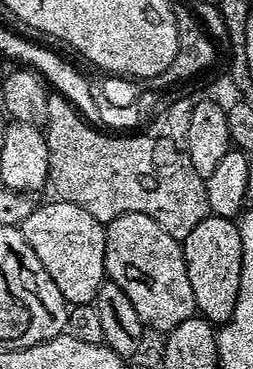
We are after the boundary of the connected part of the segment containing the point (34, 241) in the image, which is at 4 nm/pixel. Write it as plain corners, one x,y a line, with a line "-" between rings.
52,198
49,204
37,203
36,209
18,225
20,233
30,242
30,250
38,254
38,262
46,266
46,274
54,278
54,286
69,304
90,304
95,301
98,290
104,285
106,273
105,225
94,214
66,202

